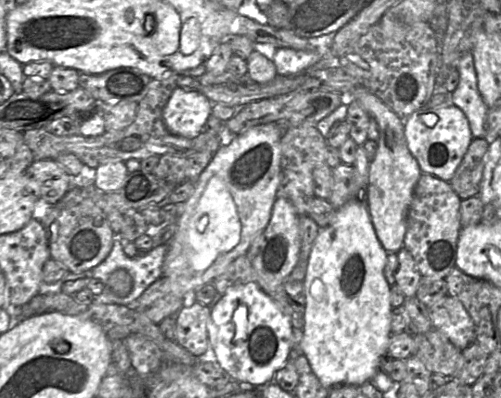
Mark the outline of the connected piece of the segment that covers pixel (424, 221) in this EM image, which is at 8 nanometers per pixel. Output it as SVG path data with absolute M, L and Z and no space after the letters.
M421 173L407 214L403 248L413 257L421 276L445 278L455 267L456 250L461 230L461 199L448 181Z

